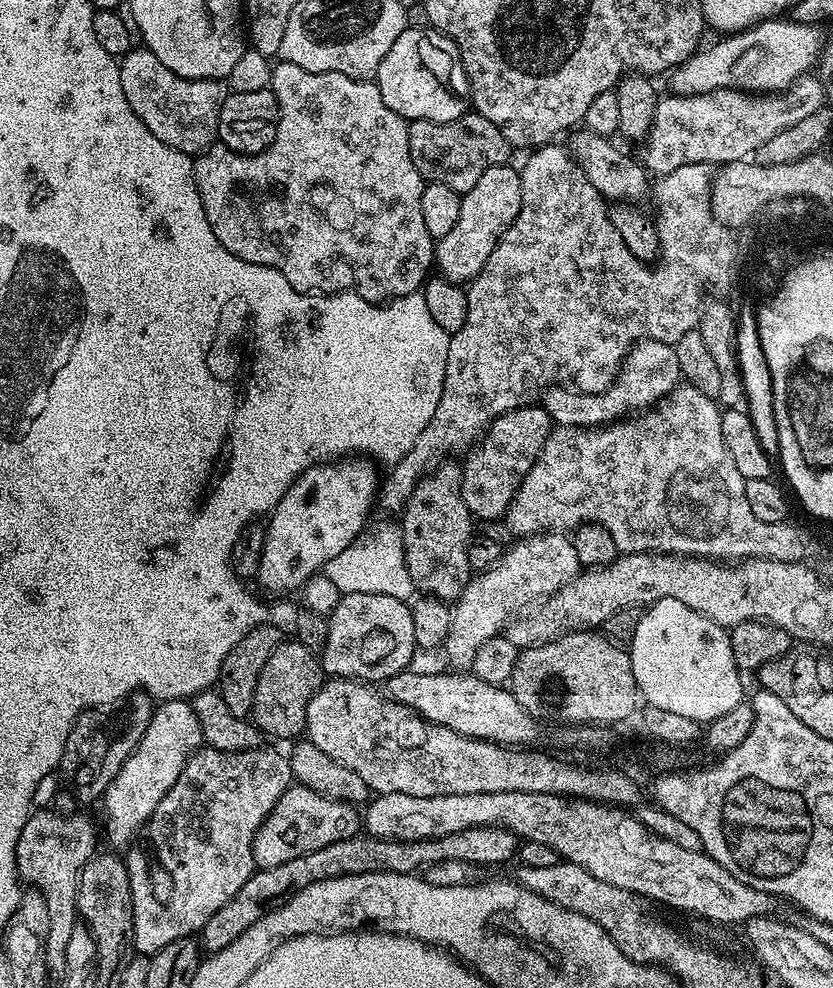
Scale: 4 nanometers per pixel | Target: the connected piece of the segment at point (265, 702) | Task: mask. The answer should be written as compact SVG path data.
M294 638L289 640L290 642L282 640L262 666L248 715L251 723L259 729L261 735L280 740L286 740L296 735L299 737L305 731L309 700L324 681L324 675L320 670L315 653L302 646L298 640Z

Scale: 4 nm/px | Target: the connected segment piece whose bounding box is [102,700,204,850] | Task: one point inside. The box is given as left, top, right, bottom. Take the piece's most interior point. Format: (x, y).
(172, 736)

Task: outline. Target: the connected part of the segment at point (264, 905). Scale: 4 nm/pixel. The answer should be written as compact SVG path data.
M471 828L438 840L412 842L379 840L367 834L357 834L342 842L334 842L334 846L322 846L322 850L302 854L302 858L282 862L282 866L261 868L253 872L246 886L242 886L242 890L238 890L238 894L234 894L234 898L230 898L230 902L226 902L222 910L217 910L210 917L210 922L206 922L206 926L200 929L198 940L205 953L222 950L230 946L230 942L234 942L238 934L250 930L254 922L282 907L294 894L326 878L371 872L420 874L423 873L423 868L432 868L435 864L504 864L511 856L513 859L517 852L518 838L506 828Z

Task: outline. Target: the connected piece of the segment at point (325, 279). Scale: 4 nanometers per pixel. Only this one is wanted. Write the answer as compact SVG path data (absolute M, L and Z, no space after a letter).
M280 62L273 67L270 87L280 107L280 121L265 152L246 156L243 152L230 152L223 146L213 146L195 157L192 166L194 182L202 198L202 210L206 210L206 222L210 222L210 230L214 230L214 238L218 238L230 254L248 264L261 264L278 270L278 274L282 274L282 278L286 278L286 282L299 292L353 292L373 302L387 302L411 292L420 292L434 268L434 241L422 218L422 190L426 182L418 174L414 158L410 158L409 121L382 102L382 94L375 82L355 80L346 74L311 72L302 70L302 66Z

